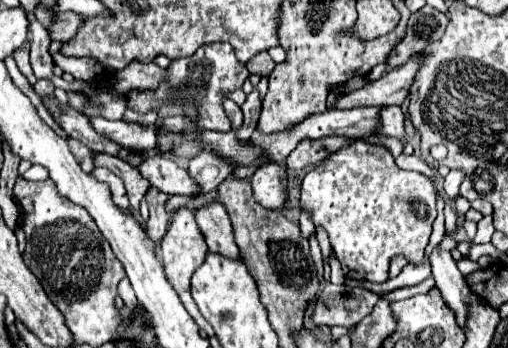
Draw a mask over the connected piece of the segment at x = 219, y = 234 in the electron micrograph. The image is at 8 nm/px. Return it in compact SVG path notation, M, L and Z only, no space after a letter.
M212 201L208 205L194 209L194 219L196 219L210 251L222 253L226 257L238 257L240 255L238 245L234 241L228 213L226 213L222 203Z

